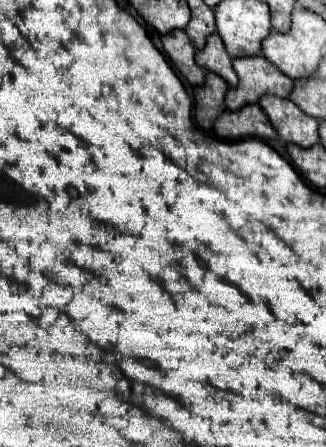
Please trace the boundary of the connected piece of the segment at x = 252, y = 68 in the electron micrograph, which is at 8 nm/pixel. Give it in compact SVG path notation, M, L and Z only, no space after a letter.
M263 56L235 58L233 68L239 76L239 84L235 88L229 88L225 94L227 110L237 110L245 104L255 104L263 94L287 98L293 90L293 80Z

